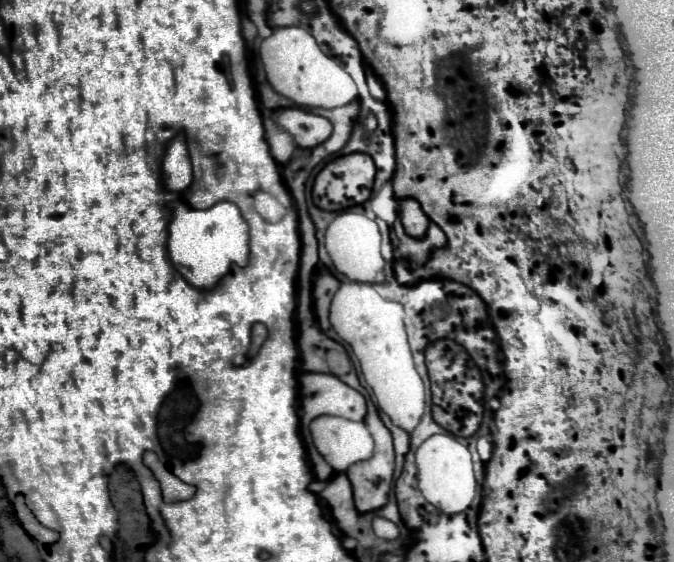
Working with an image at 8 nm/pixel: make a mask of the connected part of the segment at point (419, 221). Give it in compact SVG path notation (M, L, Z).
M411 198L401 200L399 210L401 210L401 222L403 222L405 232L411 238L423 238L425 232L427 232L427 226L429 226L429 218L421 210L419 202L415 202Z

